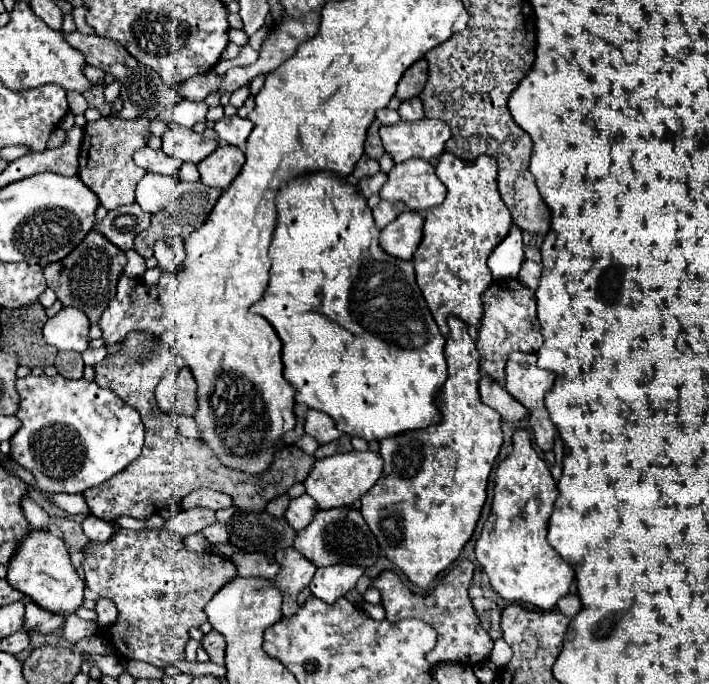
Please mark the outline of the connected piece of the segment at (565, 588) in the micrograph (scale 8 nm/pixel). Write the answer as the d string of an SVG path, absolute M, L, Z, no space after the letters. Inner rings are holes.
M517 430L513 434L513 452L495 470L495 488L493 488L491 512L489 512L489 518L483 524L483 530L475 542L477 562L487 572L493 590L507 602L523 602L523 604L533 604L541 610L553 610L557 600L567 596L571 590L573 576L575 576L573 568L569 562L565 562L555 552L555 548L545 538L547 536L547 520L551 516L553 502L555 502L557 494L559 494L557 482L553 480L549 466L533 450L529 432Z

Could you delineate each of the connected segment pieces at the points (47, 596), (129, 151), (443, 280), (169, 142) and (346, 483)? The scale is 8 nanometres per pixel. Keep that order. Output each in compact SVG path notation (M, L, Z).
M29 530L29 534L19 540L15 554L7 562L7 582L29 596L41 608L55 614L71 614L83 604L85 582L73 568L69 558L69 548L61 538L49 530Z
M145 116L135 120L99 118L95 122L87 122L79 158L79 178L89 190L97 194L99 202L107 210L115 210L117 206L135 202L135 186L147 172L139 168L131 156L141 146L147 146L149 136L149 120Z
M443 152L441 160L437 164L437 176L447 186L447 198L443 204L429 208L429 212L425 212L423 240L413 254L413 264L415 264L417 284L423 292L423 298L427 302L441 334L447 334L447 318L449 316L457 316L471 328L481 326L481 318L483 318L481 294L491 284L487 256L501 242L501 232L509 232L511 212L507 210L507 206L503 204L503 200L497 192L497 162L491 156L479 156L469 162L469 160L461 160L461 158L453 156L451 152Z
M171 124L167 134L163 136L163 150L181 162L197 164L203 158L207 158L215 148L217 148L215 140L205 140L201 134L179 124Z
M351 450L347 454L333 454L327 458L321 458L315 462L313 472L303 482L307 488L307 494L319 504L321 510L337 508L337 506L349 506L357 498L361 498L381 476L383 472L383 458L377 452L357 452Z

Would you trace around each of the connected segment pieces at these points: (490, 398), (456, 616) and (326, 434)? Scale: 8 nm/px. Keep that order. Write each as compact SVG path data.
M483 376L479 382L479 394L481 402L489 408L497 410L505 422L517 422L527 416L525 406L519 404L503 386L499 386L493 378Z
M461 560L455 568L449 570L449 574L439 582L439 586L427 598L411 594L409 588L399 580L399 576L395 572L383 572L381 576L377 576L373 580L373 586L381 592L381 604L385 608L385 618L389 622L403 620L403 618L419 618L437 630L437 644L425 656L427 662L433 666L439 662L457 662L457 664L465 664L465 666L475 666L475 664L487 660L493 650L493 640L481 628L479 618L475 616L475 610L467 596L473 568L475 566L469 560Z
M307 410L307 414L305 414L305 432L309 436L313 436L315 440L319 440L319 444L335 442L343 434L341 430L337 430L333 418L325 412L319 412L319 410Z

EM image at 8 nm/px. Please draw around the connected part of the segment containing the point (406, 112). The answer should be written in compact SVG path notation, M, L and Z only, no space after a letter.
M415 96L415 98L409 98L409 100L405 100L401 106L399 106L399 116L401 116L401 120L419 120L419 118L423 118L423 102L421 102L421 98L419 96Z

